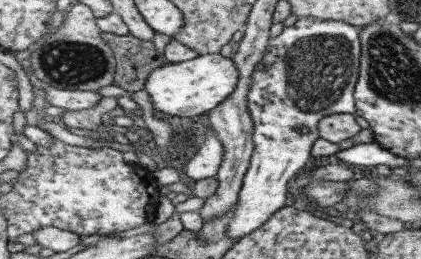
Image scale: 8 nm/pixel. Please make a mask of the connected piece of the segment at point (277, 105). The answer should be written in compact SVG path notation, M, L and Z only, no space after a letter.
M301 17L298 18L293 25L283 28L275 38L268 39L265 52L254 68L252 77L250 77L250 88L247 94L247 109L253 121L254 130L252 133L252 142L254 148L252 149L248 168L245 170L244 176L242 177L241 190L234 204L235 209L233 211L233 217L227 222L226 235L228 235L228 237L235 237L238 240L240 237L261 228L261 225L264 225L277 210L284 206L285 201L287 201L287 182L299 171L299 169L302 169L305 161L309 159L311 144L318 137L316 125L322 117L334 113L354 113L352 91L358 78L358 63L360 58L360 40L358 36L359 29L343 21L323 21L321 19L315 19L314 17Z

